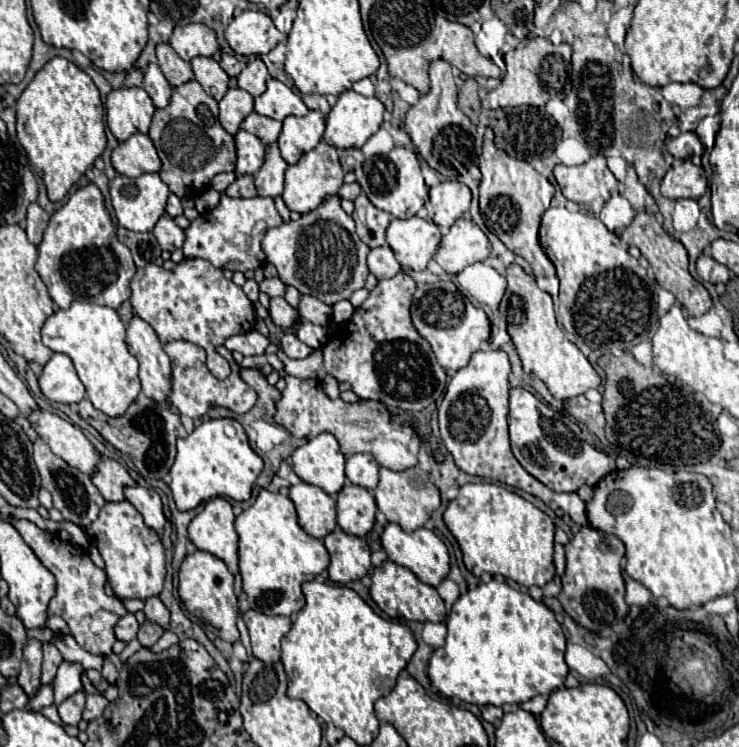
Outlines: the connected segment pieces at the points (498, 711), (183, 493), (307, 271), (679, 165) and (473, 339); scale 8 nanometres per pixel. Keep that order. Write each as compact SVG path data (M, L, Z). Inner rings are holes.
M482 706L482 718L490 724L498 724L502 720L504 712L502 708L496 708L496 706Z
M232 418L202 422L194 428L194 432L188 438L178 440L176 446L178 446L178 454L170 470L170 476L172 476L170 490L180 510L192 510L200 502L206 502L218 496L226 496L238 502L248 500L258 474L264 470L264 462L250 448L242 424ZM224 426L232 426L234 434L228 436L224 432Z
M330 196L312 212L302 214L302 218L296 222L290 220L282 226L270 228L264 234L262 250L266 260L276 266L284 284L294 286L300 294L320 298L330 306L338 300L350 298L354 290L364 288L364 282L370 274L366 268L370 248L358 240L354 220L342 210L338 196Z
M674 160L672 168L662 180L662 194L670 200L678 198L700 198L708 188L704 170L694 166L690 160Z
M454 282L420 284L420 286L416 288L416 292L414 292L414 296L412 296L412 310L410 310L410 312L412 312L412 322L414 322L416 330L420 332L420 336L424 336L424 338L430 342L430 346L432 346L436 358L438 358L438 364L440 364L446 372L450 373L450 371L453 371L450 375L449 383L454 377L454 374L468 364L470 356L472 356L476 350L480 350L480 344L490 338L490 322L488 322L484 310L472 306L472 302L454 286Z

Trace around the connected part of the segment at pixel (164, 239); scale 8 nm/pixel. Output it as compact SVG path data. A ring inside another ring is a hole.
M164 214L164 216L156 222L152 234L158 238L162 250L168 250L168 252L174 252L176 248L182 248L184 240L186 240L184 230L182 230L168 214Z

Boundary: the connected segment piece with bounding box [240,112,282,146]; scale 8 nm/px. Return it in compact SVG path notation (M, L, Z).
M252 112L250 116L246 116L246 120L242 122L240 128L244 128L246 132L258 136L264 146L270 146L270 144L274 144L278 140L278 136L282 132L282 122Z

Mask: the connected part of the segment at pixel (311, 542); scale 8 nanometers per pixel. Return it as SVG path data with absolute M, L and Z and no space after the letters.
M277 475L273 477L272 481L274 481L275 484L278 484L277 489L274 489L274 491L270 491L268 488L263 488L267 490L260 490L260 494L258 494L256 502L254 502L250 508L246 508L246 510L244 510L244 512L242 512L242 514L236 518L236 524L234 524L234 526L236 526L236 532L238 532L239 537L238 566L240 576L242 576L242 588L244 588L246 596L248 596L248 604L250 604L250 608L252 608L252 610L256 610L256 612L262 612L262 614L280 614L280 616L292 616L292 614L300 612L300 610L304 608L304 604L306 604L306 598L304 598L304 594L302 594L302 584L304 584L304 582L308 582L308 580L314 580L314 578L316 578L320 572L324 572L324 570L330 566L330 554L328 554L326 546L324 546L320 540L316 540L316 538L308 536L308 534L306 534L306 532L300 528L300 524L298 524L298 514L296 514L296 508L294 508L294 502L292 502L292 500L289 498L290 484L288 481L280 478Z

